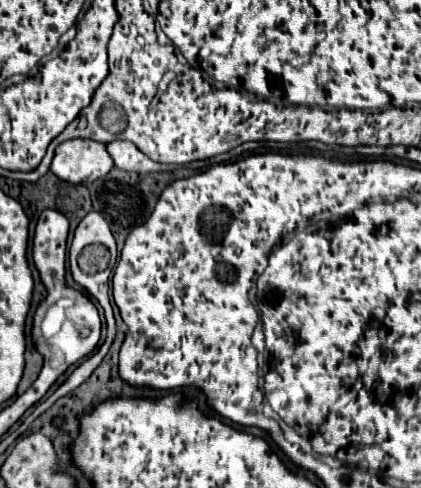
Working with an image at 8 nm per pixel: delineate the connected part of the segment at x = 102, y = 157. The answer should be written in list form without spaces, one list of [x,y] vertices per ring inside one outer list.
[[[94,139],[64,141],[54,155],[50,171],[70,183],[90,185],[114,169],[114,159],[106,143]]]

